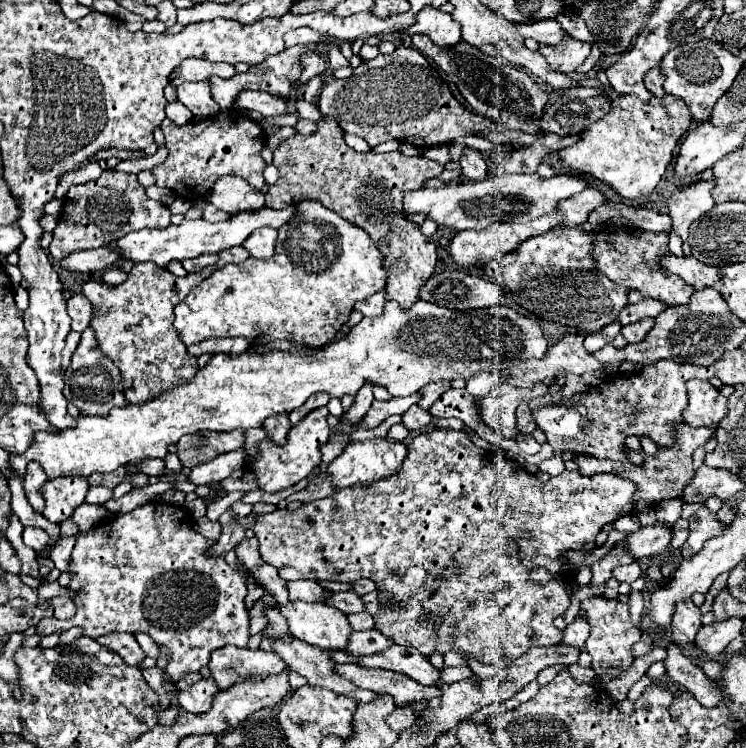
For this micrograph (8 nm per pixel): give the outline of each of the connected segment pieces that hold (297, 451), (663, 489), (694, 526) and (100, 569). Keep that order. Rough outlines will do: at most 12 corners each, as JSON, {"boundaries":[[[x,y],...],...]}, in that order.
{"boundaries":[[[326,406],[290,428],[288,442],[260,442],[248,456],[260,490],[286,490],[322,460]],[[678,424],[674,448],[658,448],[642,468],[576,456],[580,474],[622,474],[634,502],[682,496],[694,478],[692,454],[716,428]],[[708,508],[688,518],[690,536],[684,558],[702,550],[706,540],[720,536],[724,526]],[[148,502],[78,532],[76,614],[38,636],[146,632],[166,674],[248,646],[244,576]]]}

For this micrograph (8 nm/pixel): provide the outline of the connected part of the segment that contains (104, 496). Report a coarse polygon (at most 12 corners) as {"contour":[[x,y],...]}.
{"contour":[[94,486],[88,490],[88,504],[106,504],[110,488]]}

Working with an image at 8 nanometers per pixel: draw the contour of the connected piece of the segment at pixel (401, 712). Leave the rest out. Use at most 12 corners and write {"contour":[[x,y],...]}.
{"contour":[[396,708],[388,716],[388,726],[402,732],[414,724],[416,714],[410,708]]}

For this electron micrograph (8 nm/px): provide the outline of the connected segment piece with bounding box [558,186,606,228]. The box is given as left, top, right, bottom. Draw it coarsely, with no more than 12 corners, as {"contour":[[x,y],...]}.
{"contour":[[588,186],[578,196],[562,200],[558,210],[566,216],[564,226],[582,226],[584,218],[606,196]]}

